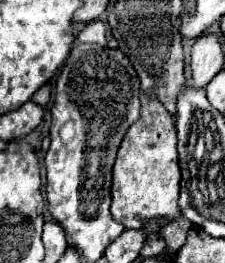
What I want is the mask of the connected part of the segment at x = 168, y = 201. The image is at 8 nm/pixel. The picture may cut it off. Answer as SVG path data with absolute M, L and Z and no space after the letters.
M142 96L140 118L126 132L112 170L112 218L126 228L140 228L150 218L178 218L180 168L176 152L176 126L168 110L156 100Z

